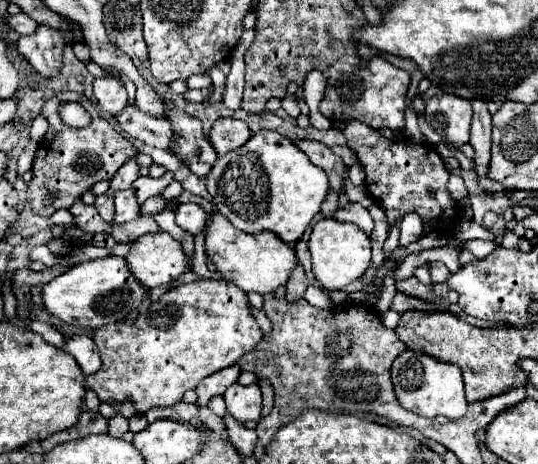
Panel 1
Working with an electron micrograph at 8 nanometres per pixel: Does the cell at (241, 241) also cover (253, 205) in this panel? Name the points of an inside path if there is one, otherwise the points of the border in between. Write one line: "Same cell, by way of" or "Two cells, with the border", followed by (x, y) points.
Two cells, with the border (219, 212), (235, 228), (243, 232), (248, 232), (249, 234), (264, 231), (274, 232), (283, 242), (293, 246)

